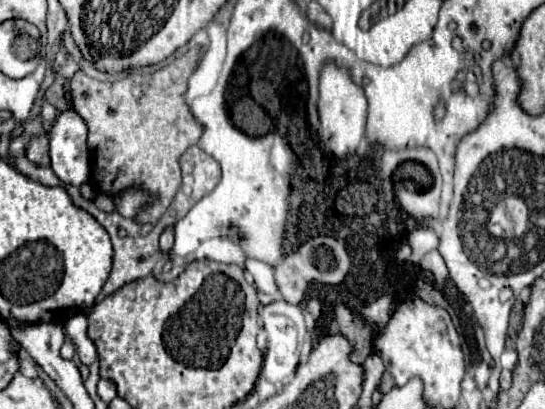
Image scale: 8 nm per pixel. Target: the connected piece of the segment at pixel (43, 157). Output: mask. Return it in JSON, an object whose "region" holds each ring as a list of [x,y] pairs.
{"region":[[[43,133],[43,135],[37,135],[29,141],[29,145],[25,147],[25,153],[27,153],[27,159],[35,165],[43,165],[43,167],[49,167],[51,165],[51,159],[49,159],[49,135]]]}

